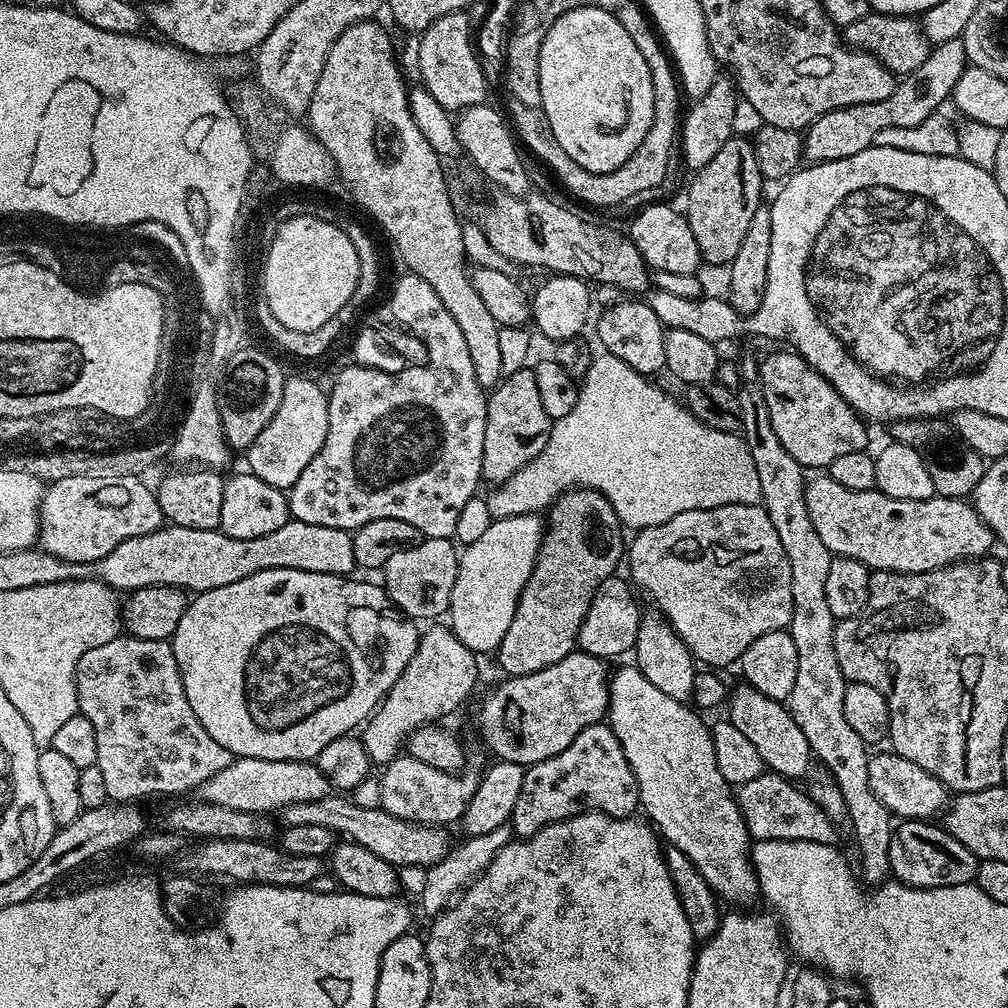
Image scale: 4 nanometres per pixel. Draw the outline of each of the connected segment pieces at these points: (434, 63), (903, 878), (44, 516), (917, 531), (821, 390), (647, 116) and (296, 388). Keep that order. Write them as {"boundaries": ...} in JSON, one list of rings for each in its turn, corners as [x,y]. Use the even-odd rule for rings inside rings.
{"boundaries":[[[[457,10],[440,16],[430,27],[425,28],[420,40],[420,53],[416,60],[420,63],[419,83],[439,106],[448,113],[459,113],[461,108],[469,108],[475,104],[485,103],[488,84],[484,81],[484,68],[474,43],[474,28],[468,25],[469,13]]],[[[905,820],[892,833],[888,855],[889,873],[899,883],[911,888],[941,888],[973,883],[977,863],[977,856],[969,848],[962,846],[962,842],[958,842],[958,838],[954,838],[939,823]]],[[[123,476],[122,478],[62,478],[58,482],[47,485],[44,489],[44,497],[40,503],[40,535],[39,547],[49,552],[54,558],[62,558],[66,562],[78,562],[79,564],[95,564],[96,561],[106,558],[118,542],[126,542],[126,538],[138,538],[138,534],[150,534],[154,530],[165,527],[166,521],[162,510],[158,506],[158,498],[151,487],[144,485],[145,481],[138,476]]],[[[816,474],[804,485],[806,510],[810,510],[810,522],[818,530],[818,538],[833,556],[845,556],[862,562],[870,570],[882,572],[929,572],[944,568],[960,560],[979,560],[987,557],[994,545],[991,529],[982,520],[967,499],[951,500],[934,495],[925,500],[910,502],[902,498],[890,498],[873,489],[846,489],[827,474]]],[[[783,351],[759,361],[766,410],[770,410],[770,422],[774,422],[774,434],[778,434],[782,446],[806,470],[824,470],[842,454],[865,451],[869,447],[869,425],[796,351]]],[[[587,5],[585,8],[572,9],[569,12],[562,14],[552,26],[549,33],[546,34],[545,41],[542,42],[541,56],[538,58],[538,82],[540,83],[540,102],[539,109],[544,113],[544,118],[548,122],[548,129],[554,134],[554,138],[558,138],[558,146],[562,146],[562,150],[566,150],[566,154],[570,154],[570,158],[578,166],[584,167],[585,170],[590,170],[594,174],[606,174],[607,172],[619,172],[623,169],[626,161],[633,159],[637,154],[636,151],[641,151],[644,148],[644,140],[649,136],[650,126],[654,122],[654,82],[650,78],[650,66],[646,66],[646,58],[642,58],[642,53],[638,50],[638,46],[634,46],[634,41],[626,34],[626,29],[622,26],[622,22],[618,22],[618,18],[614,18],[614,14],[610,14],[606,10],[595,8],[592,5]]],[[[304,376],[285,379],[278,410],[274,410],[274,416],[266,422],[266,428],[246,449],[247,471],[262,478],[262,482],[270,482],[270,486],[275,488],[292,488],[302,470],[310,466],[314,454],[322,450],[329,422],[328,392],[325,389],[320,389],[314,381]]]]}

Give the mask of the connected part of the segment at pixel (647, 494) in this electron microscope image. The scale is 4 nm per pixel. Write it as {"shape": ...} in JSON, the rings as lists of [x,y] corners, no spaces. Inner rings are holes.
{"shape":[[[606,351],[593,355],[590,370],[586,370],[583,380],[579,381],[580,393],[574,402],[574,410],[570,410],[570,414],[566,414],[566,418],[558,418],[553,423],[542,458],[531,460],[529,464],[522,466],[522,470],[518,470],[507,480],[495,485],[491,489],[492,493],[487,493],[486,499],[492,517],[501,520],[502,518],[543,513],[561,493],[567,492],[570,488],[579,487],[593,488],[594,491],[602,493],[610,502],[610,506],[614,506],[621,525],[628,530],[662,526],[666,522],[670,522],[670,518],[674,518],[674,514],[682,514],[686,510],[717,508],[727,504],[760,504],[762,485],[758,482],[758,470],[754,466],[754,458],[750,458],[750,450],[746,446],[743,435],[734,432],[719,432],[716,428],[706,426],[694,413],[689,412],[679,399],[674,400],[670,393],[663,392],[658,385],[652,383],[656,382],[635,372],[630,366],[626,366],[626,362],[622,362],[622,358],[614,358]]]}

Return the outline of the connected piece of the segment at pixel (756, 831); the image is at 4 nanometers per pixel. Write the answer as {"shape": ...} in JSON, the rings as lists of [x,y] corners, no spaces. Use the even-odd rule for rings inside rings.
{"shape":[[[765,770],[760,776],[735,789],[736,801],[742,810],[749,837],[753,841],[793,840],[835,845],[838,831],[834,822],[826,816],[825,811],[819,809],[803,787],[796,787],[800,786],[785,776]]]}

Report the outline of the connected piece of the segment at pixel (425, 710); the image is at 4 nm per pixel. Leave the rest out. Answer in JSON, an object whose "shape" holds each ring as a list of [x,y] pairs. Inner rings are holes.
{"shape":[[[428,626],[423,629],[418,646],[414,650],[414,658],[410,658],[410,662],[406,662],[406,670],[402,670],[402,674],[398,678],[398,682],[394,682],[394,686],[388,691],[387,696],[384,697],[379,708],[372,713],[370,719],[363,725],[362,739],[366,746],[366,754],[372,759],[373,765],[387,766],[397,759],[396,756],[405,747],[406,738],[416,728],[421,728],[423,724],[435,724],[443,721],[443,716],[448,716],[451,712],[456,712],[464,704],[464,699],[471,694],[476,688],[476,660],[478,660],[477,653],[471,652],[466,646],[462,646],[462,642],[458,642],[458,638],[452,633],[451,627],[443,626],[444,628],[432,628],[436,626]]]}

